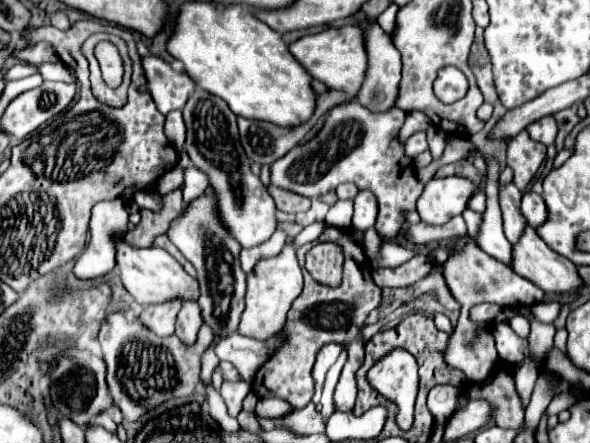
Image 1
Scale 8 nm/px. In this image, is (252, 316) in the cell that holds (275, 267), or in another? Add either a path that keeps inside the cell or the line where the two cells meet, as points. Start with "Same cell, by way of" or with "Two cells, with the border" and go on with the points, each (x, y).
Same cell, by way of (272, 295)

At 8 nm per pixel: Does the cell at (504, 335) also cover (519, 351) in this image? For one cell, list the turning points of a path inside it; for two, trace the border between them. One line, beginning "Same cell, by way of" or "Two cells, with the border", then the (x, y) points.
Same cell, by way of (510, 344)

